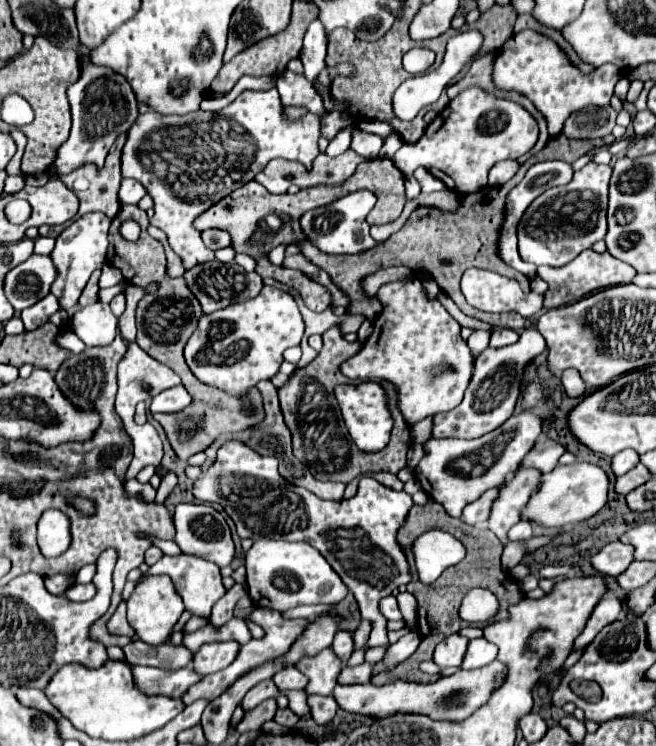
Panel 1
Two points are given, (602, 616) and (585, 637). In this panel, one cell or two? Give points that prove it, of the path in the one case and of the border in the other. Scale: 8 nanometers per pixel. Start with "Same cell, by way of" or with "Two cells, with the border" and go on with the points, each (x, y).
Same cell, by way of (596, 625)

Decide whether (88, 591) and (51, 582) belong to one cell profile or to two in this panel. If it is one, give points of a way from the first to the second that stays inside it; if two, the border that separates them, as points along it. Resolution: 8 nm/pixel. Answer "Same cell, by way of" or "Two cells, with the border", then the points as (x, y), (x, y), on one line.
Two cells, with the border (63, 596), (63, 594), (67, 591), (67, 588), (69, 588), (69, 586), (71, 584), (74, 584), (75, 582)

